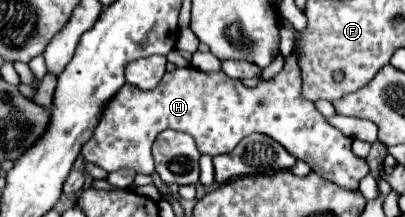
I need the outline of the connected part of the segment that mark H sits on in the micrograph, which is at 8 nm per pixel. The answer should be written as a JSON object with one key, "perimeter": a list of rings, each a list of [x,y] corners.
{"perimeter":[[[294,52],[274,80],[260,80],[256,88],[246,88],[224,72],[202,72],[192,66],[166,72],[154,90],[138,90],[124,84],[104,106],[92,138],[82,146],[80,154],[106,172],[134,168],[138,174],[152,174],[155,172],[152,144],[166,128],[190,134],[200,154],[212,158],[232,152],[242,138],[254,132],[266,134],[280,142],[294,158],[306,160],[324,180],[348,190],[356,190],[358,182],[368,174],[366,160],[354,156],[350,150],[352,140],[330,126],[310,100],[302,98],[300,68]]]}

